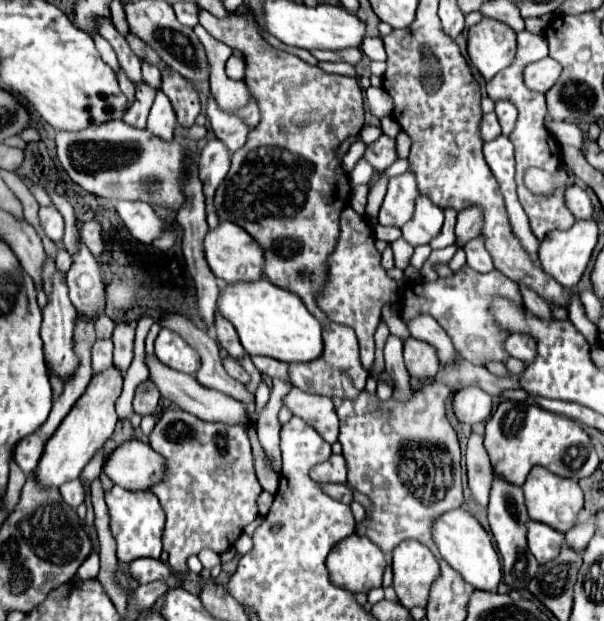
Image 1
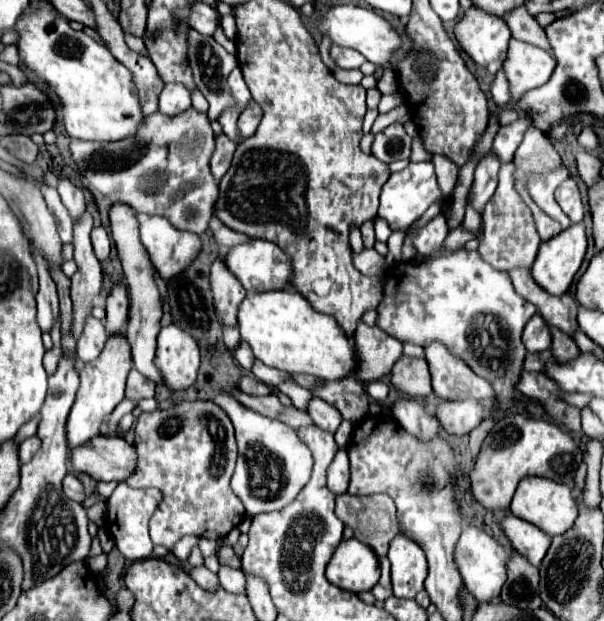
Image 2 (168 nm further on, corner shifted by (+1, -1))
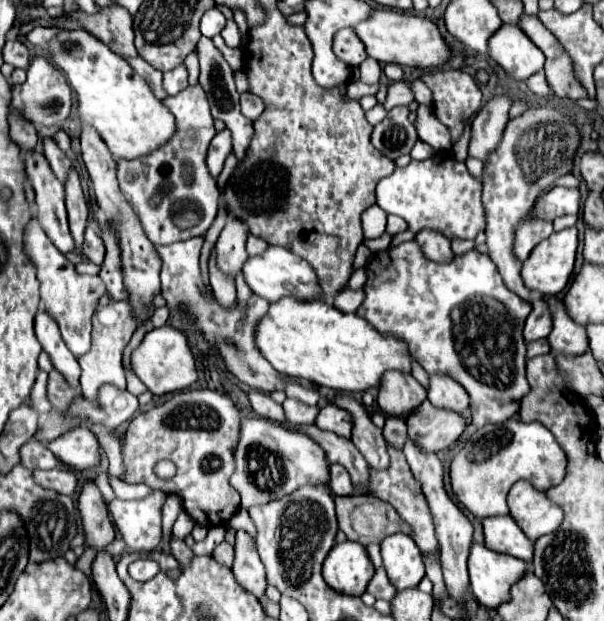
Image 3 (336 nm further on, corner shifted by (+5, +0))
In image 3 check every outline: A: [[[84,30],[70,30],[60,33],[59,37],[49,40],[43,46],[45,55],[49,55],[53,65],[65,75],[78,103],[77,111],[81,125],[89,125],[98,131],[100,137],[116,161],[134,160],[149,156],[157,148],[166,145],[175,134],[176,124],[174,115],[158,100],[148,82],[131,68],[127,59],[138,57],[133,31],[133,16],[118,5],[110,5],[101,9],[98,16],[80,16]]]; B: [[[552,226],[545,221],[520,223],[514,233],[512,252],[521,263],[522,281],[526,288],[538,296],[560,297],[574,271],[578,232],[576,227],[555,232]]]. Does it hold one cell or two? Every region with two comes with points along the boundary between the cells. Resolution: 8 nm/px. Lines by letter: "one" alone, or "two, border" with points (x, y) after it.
A: two, border (88, 33), (96, 36), (112, 51), (126, 59)
B: two, border (554, 232), (539, 242), (521, 263)

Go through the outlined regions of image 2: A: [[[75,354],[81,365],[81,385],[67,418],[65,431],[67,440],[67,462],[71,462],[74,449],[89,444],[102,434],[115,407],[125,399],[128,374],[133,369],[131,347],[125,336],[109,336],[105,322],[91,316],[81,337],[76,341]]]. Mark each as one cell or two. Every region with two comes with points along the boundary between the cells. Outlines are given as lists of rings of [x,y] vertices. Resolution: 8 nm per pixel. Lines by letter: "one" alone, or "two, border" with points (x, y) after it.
A: two, border (108, 335), (99, 354), (93, 360), (81, 365)

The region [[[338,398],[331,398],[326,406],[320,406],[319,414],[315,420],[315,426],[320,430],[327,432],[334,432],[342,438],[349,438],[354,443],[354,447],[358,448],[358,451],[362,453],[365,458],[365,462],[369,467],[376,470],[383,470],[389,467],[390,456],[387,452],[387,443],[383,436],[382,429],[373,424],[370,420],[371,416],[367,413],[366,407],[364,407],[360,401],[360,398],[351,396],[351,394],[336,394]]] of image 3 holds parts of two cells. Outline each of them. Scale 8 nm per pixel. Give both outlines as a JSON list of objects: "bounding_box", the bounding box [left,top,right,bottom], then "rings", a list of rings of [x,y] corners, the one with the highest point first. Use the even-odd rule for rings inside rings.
[{"bounding_box":[331,394,390,470],"rings":[[[336,394],[338,398],[331,398],[335,406],[350,411],[353,416],[353,430],[351,440],[354,447],[362,453],[369,467],[383,470],[389,467],[390,456],[387,452],[387,443],[382,429],[373,424],[371,416],[367,413],[360,398],[351,394]]]},{"bounding_box":[315,401,353,439],"rings":[[[328,401],[326,406],[323,406],[323,404],[320,406],[315,426],[320,430],[334,432],[334,434],[342,436],[342,438],[351,439],[353,416],[350,411],[335,406],[332,401]]]}]

